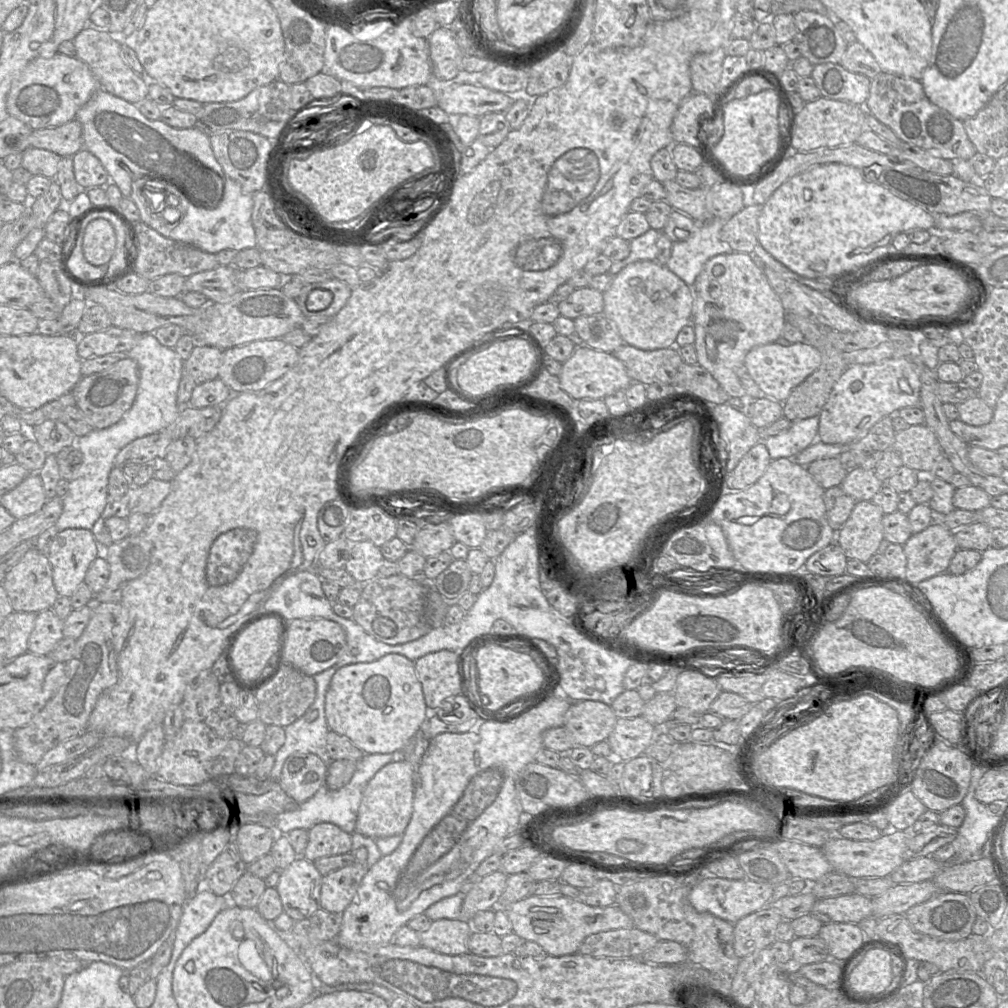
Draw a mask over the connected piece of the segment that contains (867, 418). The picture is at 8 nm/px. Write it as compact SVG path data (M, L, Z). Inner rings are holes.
M892 357L873 364L849 365L819 414L818 440L850 445L864 437L882 418L893 416L902 408L918 406L920 389L920 376L910 358Z

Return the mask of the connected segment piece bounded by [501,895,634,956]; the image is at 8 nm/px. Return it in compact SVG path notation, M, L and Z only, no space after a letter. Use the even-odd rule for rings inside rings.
M530 895L501 908L505 910L514 933L526 941L536 942L551 956L577 953L584 939L591 934L634 927L632 919L616 904L595 907L563 895Z

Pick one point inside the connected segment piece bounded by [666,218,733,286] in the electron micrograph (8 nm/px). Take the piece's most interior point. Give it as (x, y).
(687, 258)

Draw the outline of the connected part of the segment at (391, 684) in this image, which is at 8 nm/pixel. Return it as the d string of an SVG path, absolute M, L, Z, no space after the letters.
M389 653L373 662L341 667L326 693L325 716L329 730L346 736L365 754L401 752L427 717L415 663L401 654Z

